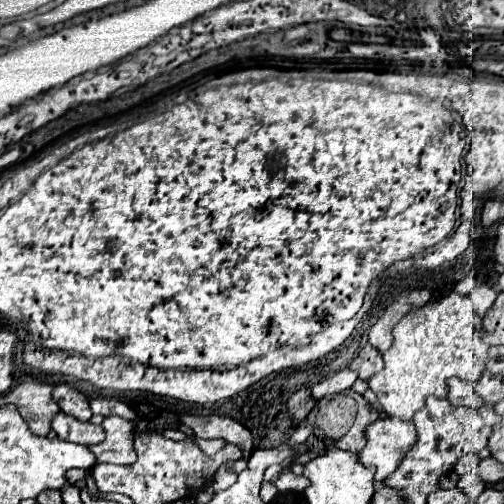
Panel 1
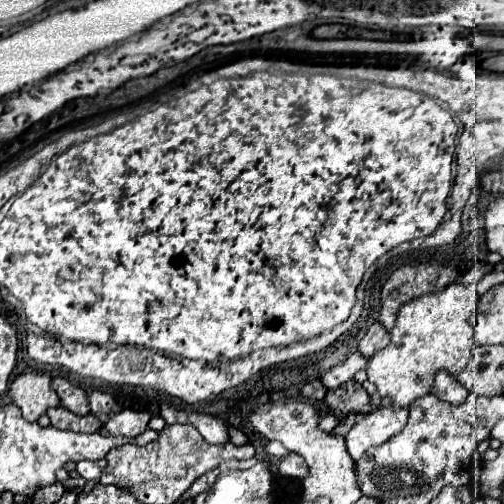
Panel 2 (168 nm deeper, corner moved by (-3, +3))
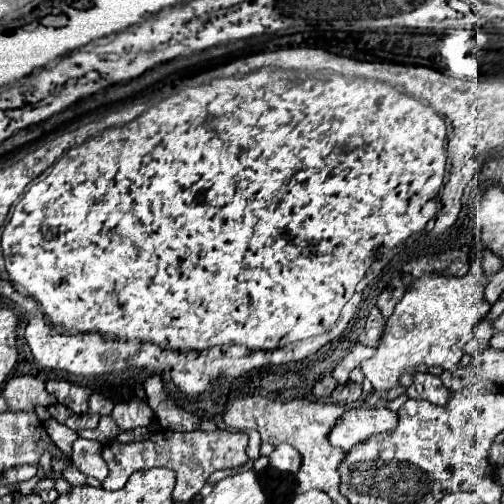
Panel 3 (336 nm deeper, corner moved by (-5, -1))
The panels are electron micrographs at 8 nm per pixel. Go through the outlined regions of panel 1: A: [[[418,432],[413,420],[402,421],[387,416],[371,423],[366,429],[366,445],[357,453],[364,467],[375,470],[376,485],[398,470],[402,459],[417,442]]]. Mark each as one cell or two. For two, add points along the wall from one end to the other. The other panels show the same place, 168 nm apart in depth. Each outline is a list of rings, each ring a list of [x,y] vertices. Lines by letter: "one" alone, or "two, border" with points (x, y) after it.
A: one

